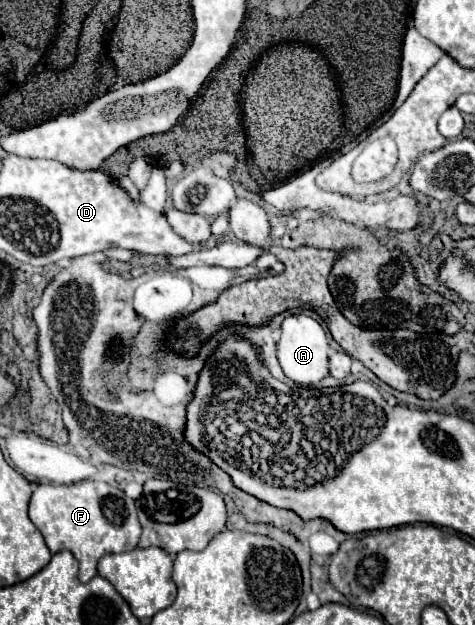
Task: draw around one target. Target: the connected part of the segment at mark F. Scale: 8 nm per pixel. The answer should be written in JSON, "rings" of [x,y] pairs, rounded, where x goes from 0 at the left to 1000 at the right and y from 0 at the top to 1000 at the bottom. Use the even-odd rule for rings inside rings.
{"rings":[[[206,770],[80,776],[63,798],[63,834],[97,862],[105,885],[147,882],[164,894],[164,926],[173,933],[185,933],[202,920],[202,901],[211,891],[278,882],[295,862],[295,837],[282,802],[265,795],[261,786]]]}

